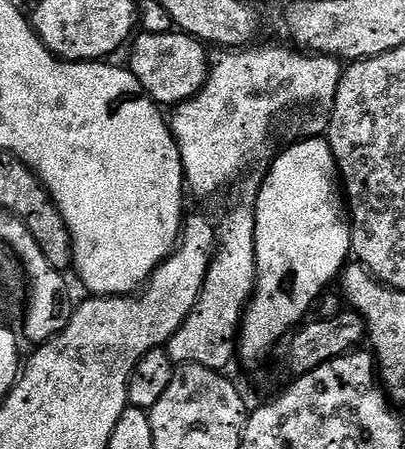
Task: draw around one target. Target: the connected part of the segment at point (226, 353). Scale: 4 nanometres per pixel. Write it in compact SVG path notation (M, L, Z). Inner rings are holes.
M253 202L238 203L216 227L216 250L210 263L208 277L200 289L200 297L188 313L184 325L176 329L165 349L175 365L200 365L222 373L236 359L238 332L242 330L242 316L258 285L256 263L256 221Z

